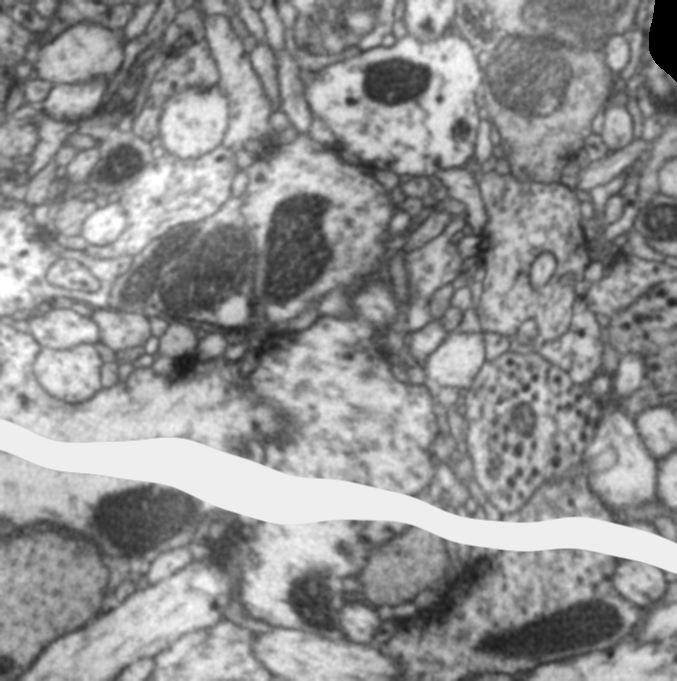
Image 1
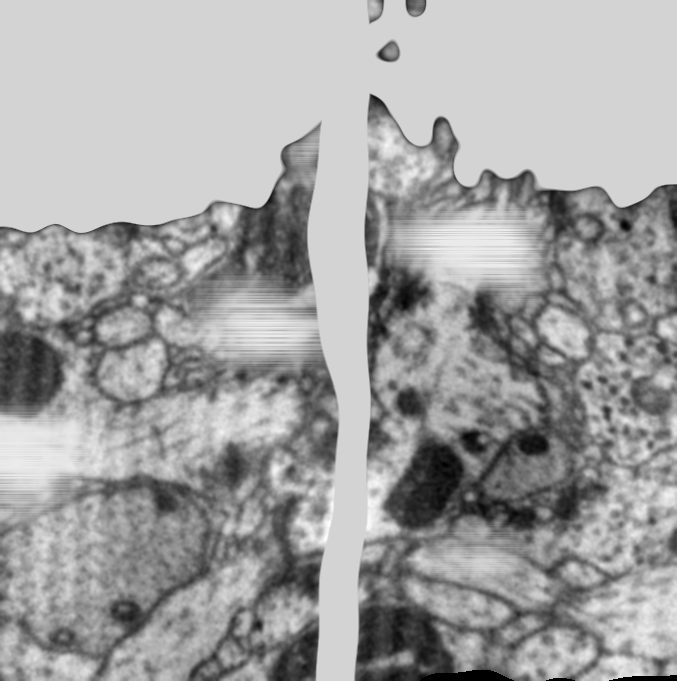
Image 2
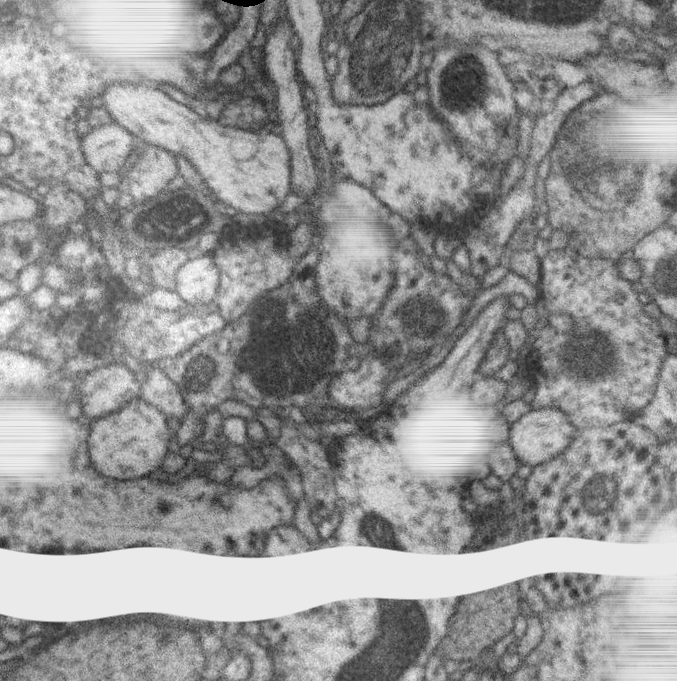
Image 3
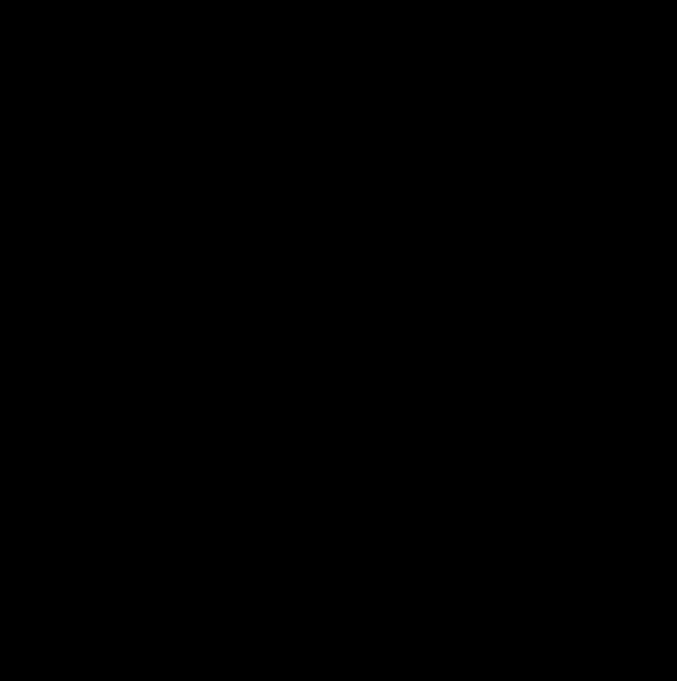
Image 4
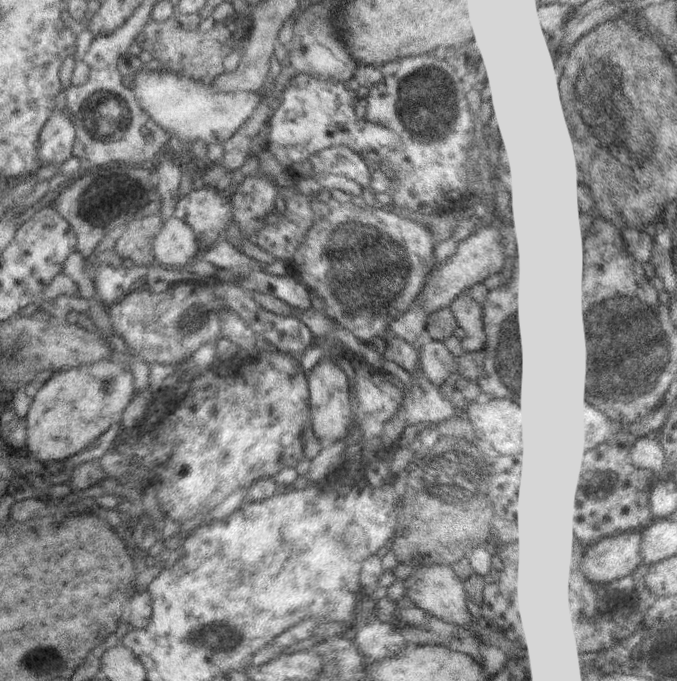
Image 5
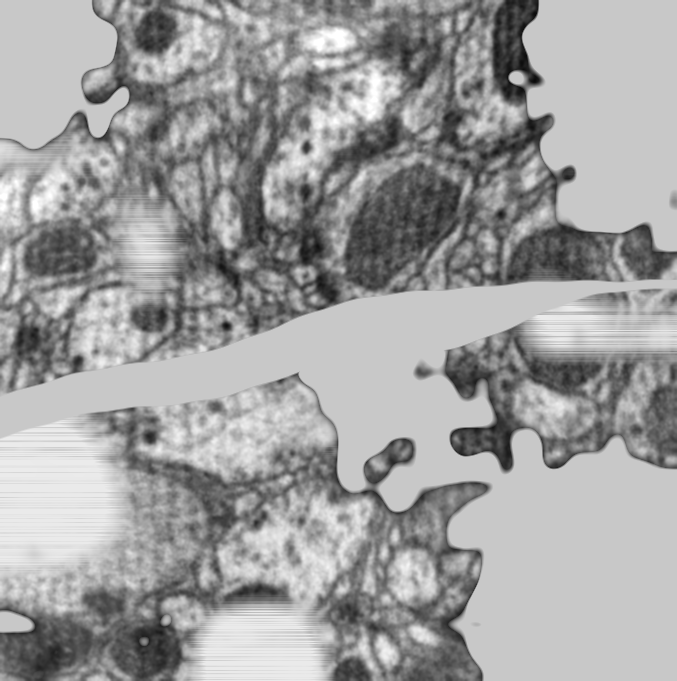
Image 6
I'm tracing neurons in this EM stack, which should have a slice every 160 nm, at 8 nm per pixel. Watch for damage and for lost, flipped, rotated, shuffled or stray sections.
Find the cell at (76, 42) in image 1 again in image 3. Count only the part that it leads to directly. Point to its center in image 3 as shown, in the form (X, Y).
(247, 170)

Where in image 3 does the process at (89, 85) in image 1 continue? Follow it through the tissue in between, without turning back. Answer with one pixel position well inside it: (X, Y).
(105, 148)

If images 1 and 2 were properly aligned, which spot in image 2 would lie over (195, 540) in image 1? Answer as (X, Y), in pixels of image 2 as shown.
(280, 480)

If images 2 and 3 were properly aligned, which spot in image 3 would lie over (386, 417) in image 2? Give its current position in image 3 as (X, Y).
(344, 534)

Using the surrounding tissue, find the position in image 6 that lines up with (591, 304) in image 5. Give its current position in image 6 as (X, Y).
(535, 237)

